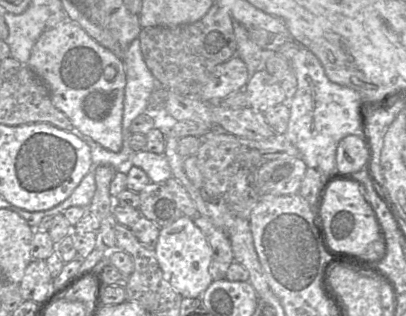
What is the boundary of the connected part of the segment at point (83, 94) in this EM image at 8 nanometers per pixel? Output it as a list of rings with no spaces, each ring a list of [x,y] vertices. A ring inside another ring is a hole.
[[[67,20],[42,32],[24,66],[45,82],[53,105],[68,117],[74,132],[81,133],[109,151],[122,149],[126,84],[122,59],[98,44],[77,23]]]

